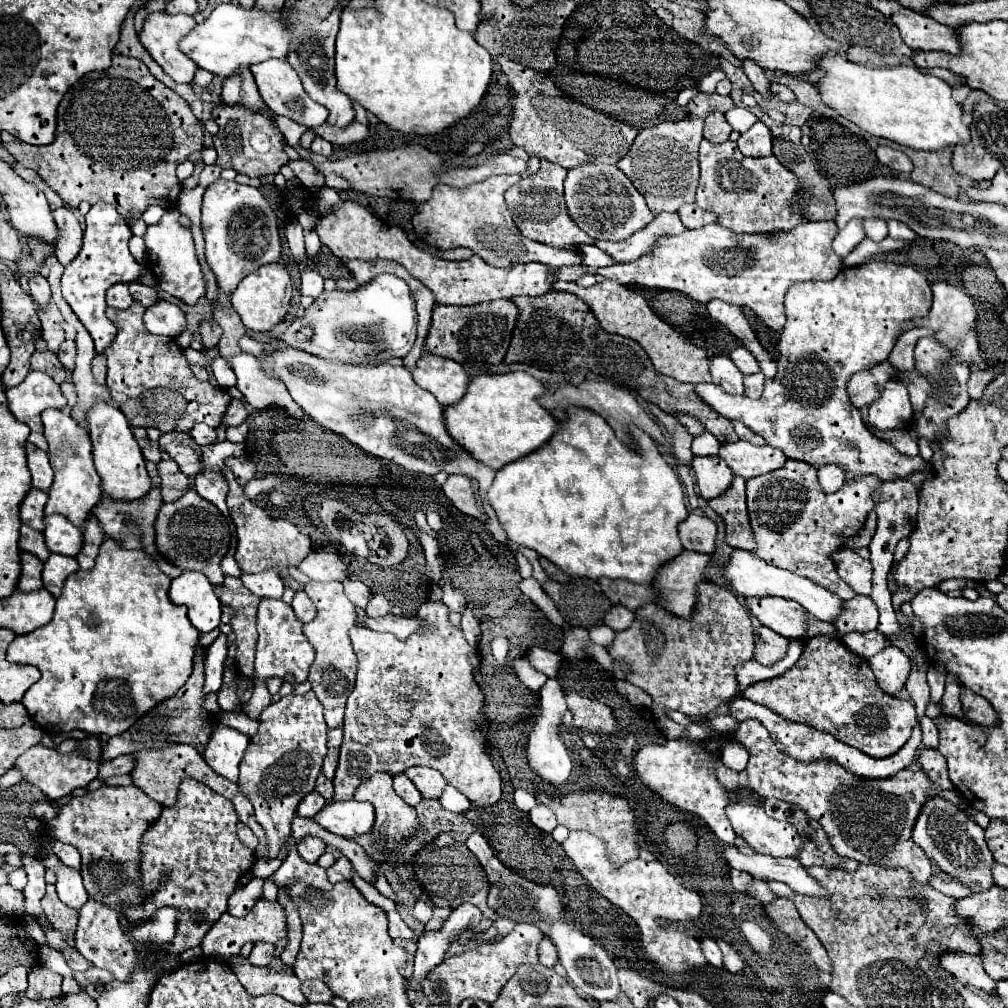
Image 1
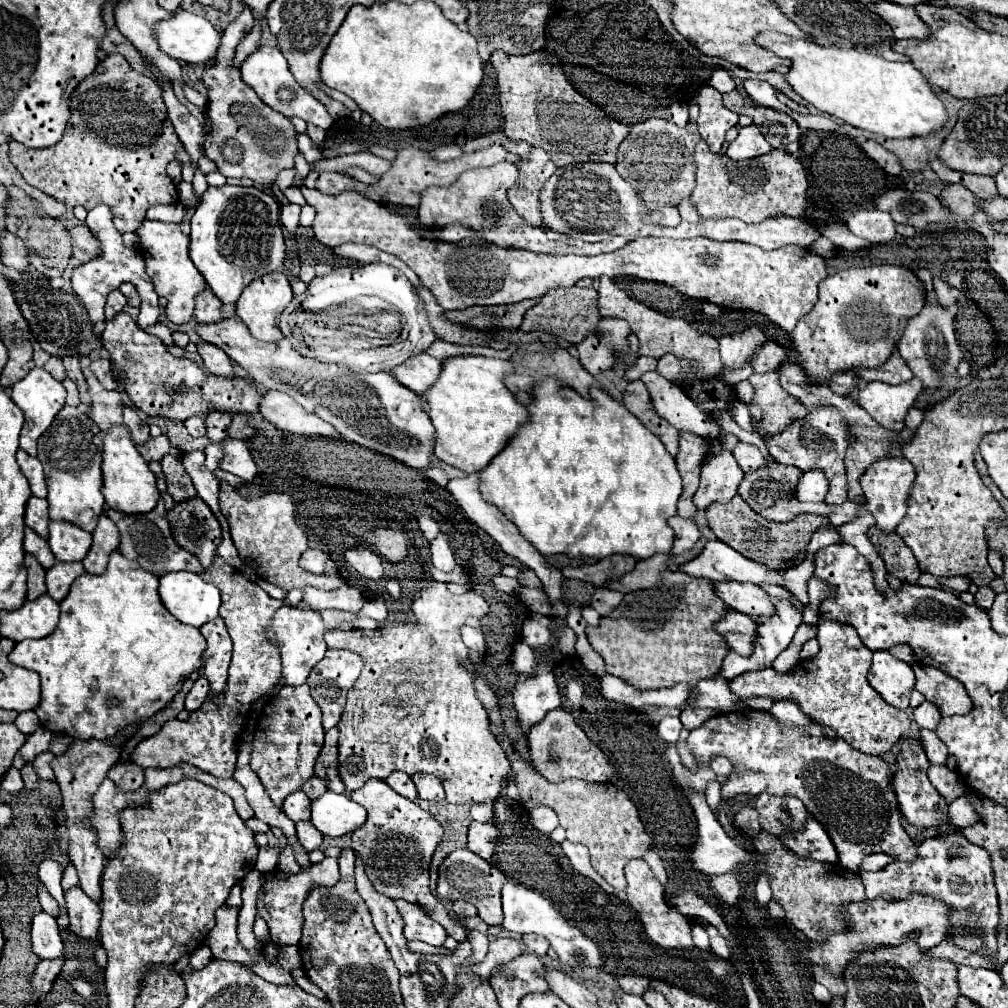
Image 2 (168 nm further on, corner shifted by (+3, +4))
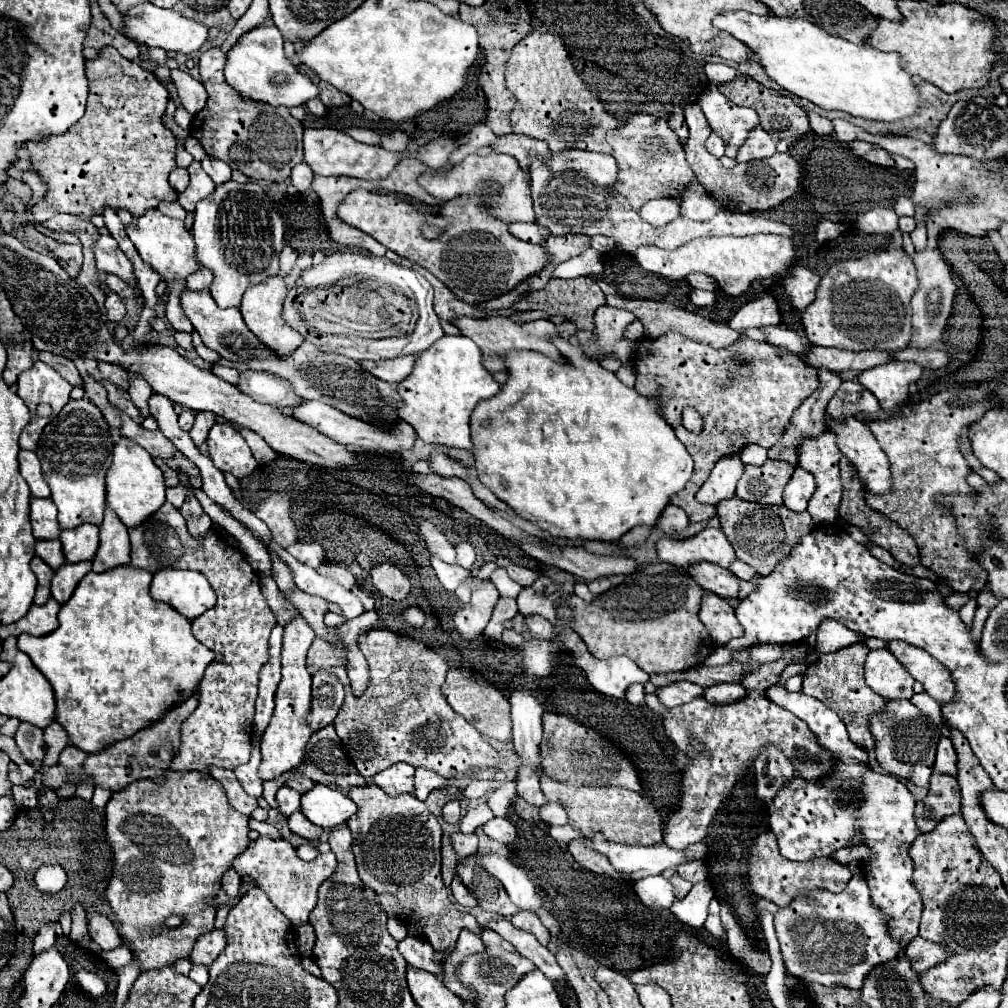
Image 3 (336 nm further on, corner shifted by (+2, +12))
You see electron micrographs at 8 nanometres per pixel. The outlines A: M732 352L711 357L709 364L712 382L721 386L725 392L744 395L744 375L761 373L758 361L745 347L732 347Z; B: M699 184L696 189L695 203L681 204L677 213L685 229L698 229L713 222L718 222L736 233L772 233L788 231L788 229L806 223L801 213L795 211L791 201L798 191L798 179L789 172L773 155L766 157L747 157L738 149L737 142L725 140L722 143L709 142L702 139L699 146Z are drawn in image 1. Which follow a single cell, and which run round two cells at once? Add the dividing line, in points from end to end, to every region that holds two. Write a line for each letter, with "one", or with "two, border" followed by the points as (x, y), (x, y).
A: two, border (727, 352), (728, 358), (743, 375)
B: two, border (695, 202), (699, 207), (713, 211), (716, 214), (717, 221)

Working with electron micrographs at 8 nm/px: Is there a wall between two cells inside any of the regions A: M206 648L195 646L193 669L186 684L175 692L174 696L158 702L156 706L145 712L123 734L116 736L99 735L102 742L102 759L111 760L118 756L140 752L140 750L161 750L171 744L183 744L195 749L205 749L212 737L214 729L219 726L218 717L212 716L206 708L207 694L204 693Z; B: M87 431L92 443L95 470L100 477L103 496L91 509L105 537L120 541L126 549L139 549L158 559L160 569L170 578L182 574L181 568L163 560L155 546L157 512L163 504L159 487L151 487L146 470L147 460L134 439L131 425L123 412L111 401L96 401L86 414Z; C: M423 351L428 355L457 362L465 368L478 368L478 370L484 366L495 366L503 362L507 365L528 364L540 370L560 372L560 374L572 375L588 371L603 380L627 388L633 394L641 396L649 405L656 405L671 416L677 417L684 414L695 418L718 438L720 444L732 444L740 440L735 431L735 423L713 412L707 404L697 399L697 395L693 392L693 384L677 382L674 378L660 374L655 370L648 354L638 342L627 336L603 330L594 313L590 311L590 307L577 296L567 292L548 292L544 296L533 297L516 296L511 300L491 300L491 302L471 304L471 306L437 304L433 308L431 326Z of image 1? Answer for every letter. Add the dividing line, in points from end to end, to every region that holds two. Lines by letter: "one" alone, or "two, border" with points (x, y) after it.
A: one
B: two, border (151, 488), (135, 499), (116, 499), (104, 494)
C: two, border (511, 300), (517, 308), (517, 316), (503, 361)

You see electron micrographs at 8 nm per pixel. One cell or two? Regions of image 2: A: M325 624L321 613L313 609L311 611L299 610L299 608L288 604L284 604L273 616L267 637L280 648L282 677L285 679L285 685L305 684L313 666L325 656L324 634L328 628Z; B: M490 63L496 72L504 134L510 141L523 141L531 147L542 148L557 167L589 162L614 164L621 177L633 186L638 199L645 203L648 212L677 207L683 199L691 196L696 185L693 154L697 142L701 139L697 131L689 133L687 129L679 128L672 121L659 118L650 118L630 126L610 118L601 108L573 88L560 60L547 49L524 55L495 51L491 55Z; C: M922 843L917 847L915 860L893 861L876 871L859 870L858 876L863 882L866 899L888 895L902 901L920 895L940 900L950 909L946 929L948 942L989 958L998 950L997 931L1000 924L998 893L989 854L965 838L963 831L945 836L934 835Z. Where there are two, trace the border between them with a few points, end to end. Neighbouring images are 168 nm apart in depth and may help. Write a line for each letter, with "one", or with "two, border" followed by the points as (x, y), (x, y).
A: one
B: two, border (629, 126), (626, 136), (617, 146), (615, 163)
C: one

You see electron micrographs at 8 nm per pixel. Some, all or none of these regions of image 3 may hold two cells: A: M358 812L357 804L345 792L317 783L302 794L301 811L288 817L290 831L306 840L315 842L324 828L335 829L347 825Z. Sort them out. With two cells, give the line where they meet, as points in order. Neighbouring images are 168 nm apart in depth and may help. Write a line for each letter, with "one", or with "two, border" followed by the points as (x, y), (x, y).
A: two, border (301, 810), (311, 821), (322, 829)

